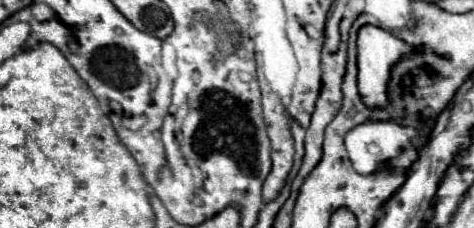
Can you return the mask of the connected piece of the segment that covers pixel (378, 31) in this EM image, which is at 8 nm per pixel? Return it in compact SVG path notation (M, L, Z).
M365 26L359 32L357 38L357 68L359 68L359 94L363 96L363 102L373 108L373 106L385 106L387 104L387 82L389 82L389 72L391 66L395 62L399 62L403 56L407 56L413 46L409 46L407 42L399 40L397 36L393 36L391 32L383 30L383 28L375 28L375 26Z

